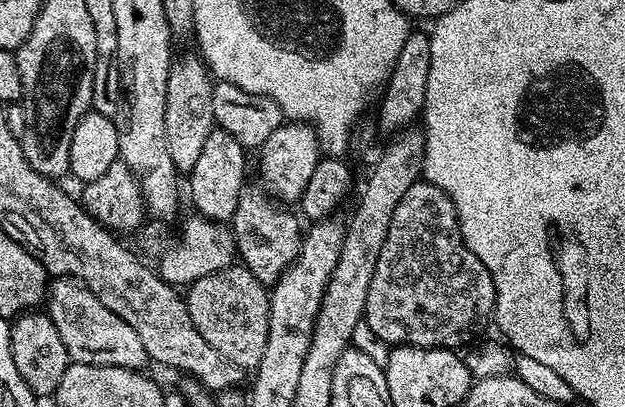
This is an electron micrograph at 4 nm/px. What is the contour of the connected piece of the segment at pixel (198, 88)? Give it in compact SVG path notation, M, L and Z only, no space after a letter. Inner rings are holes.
M199 53L184 54L175 59L166 84L166 148L170 148L170 160L178 172L191 172L198 155L206 145L206 136L217 129L214 120L213 75L208 63Z

